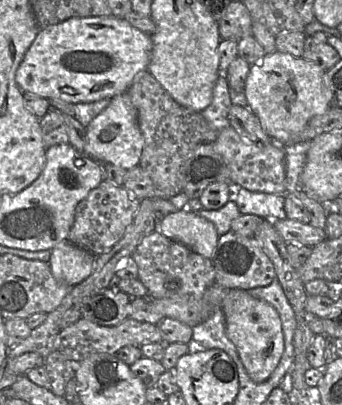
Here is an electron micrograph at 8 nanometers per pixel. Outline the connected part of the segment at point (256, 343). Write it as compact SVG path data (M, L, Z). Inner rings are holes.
M238 288L227 292L219 308L225 316L226 334L236 346L250 378L256 383L267 380L284 352L284 335L277 310L268 302L252 296L247 290Z

